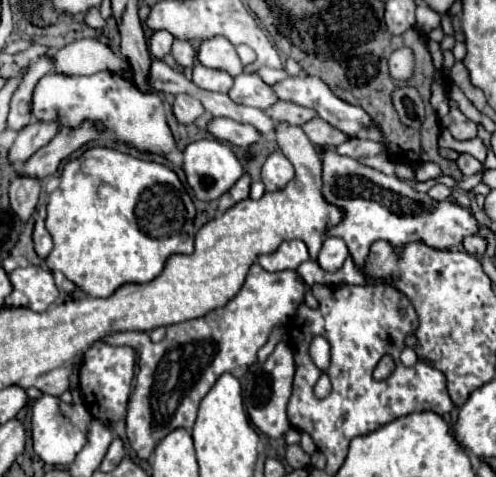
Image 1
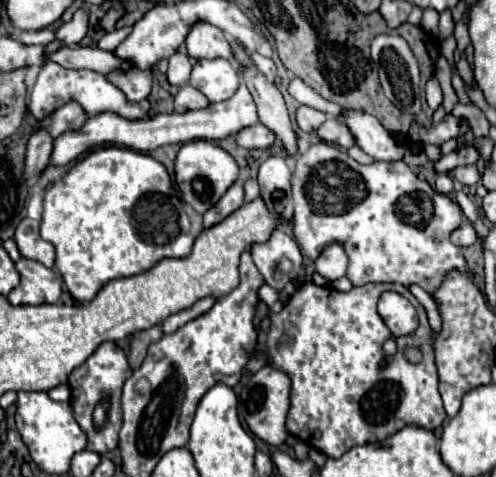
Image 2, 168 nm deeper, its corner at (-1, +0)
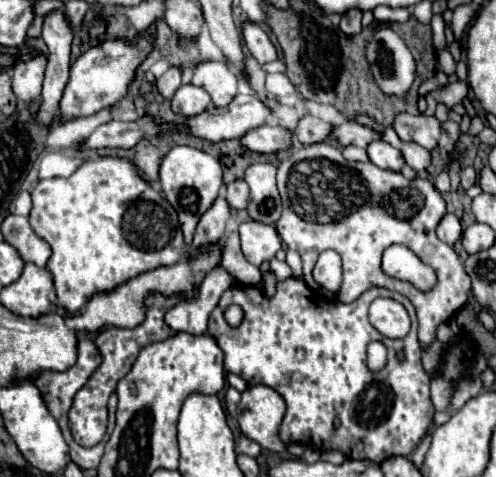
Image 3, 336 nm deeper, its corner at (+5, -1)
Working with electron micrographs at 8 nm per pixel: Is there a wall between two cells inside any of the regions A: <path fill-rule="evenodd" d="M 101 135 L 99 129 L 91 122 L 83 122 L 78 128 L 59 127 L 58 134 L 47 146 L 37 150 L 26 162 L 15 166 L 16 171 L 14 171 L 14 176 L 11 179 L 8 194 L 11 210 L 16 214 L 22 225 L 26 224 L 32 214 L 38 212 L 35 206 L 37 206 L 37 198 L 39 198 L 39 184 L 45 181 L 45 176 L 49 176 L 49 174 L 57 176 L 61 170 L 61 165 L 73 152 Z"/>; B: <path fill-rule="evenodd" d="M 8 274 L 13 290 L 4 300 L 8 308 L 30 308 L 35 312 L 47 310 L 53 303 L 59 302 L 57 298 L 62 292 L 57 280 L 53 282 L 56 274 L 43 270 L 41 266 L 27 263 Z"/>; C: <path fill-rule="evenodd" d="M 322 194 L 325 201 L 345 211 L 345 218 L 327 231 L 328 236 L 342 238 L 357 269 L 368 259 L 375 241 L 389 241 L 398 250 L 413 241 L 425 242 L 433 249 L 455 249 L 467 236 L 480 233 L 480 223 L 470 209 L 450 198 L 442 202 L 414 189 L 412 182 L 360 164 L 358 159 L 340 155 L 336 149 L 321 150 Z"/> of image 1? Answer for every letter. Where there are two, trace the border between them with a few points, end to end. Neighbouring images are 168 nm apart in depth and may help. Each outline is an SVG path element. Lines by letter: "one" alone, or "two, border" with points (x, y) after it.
A: two, border (14, 176), (16, 174), (25, 174), (29, 177), (37, 177), (41, 181)
B: one
C: one

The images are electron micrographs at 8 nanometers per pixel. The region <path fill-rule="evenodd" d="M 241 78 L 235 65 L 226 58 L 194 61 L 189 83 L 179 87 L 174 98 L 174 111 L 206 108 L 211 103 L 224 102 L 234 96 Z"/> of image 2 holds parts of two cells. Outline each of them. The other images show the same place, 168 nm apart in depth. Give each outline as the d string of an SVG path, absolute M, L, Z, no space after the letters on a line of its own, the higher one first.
M222 57L194 61L189 78L190 86L200 90L210 103L232 98L240 83L235 65Z
M189 83L179 87L178 93L173 98L174 111L178 113L206 108L206 106L211 104L200 90L197 90L194 86L190 86Z

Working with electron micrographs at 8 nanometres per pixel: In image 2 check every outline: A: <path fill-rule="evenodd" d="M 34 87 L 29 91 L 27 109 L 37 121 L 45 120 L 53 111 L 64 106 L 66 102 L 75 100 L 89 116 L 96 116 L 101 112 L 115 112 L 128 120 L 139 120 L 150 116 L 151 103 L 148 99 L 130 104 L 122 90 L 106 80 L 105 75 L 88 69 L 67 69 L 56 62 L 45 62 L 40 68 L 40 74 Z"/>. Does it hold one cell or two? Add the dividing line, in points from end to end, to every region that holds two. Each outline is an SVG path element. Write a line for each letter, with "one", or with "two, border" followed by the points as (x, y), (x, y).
A: one

